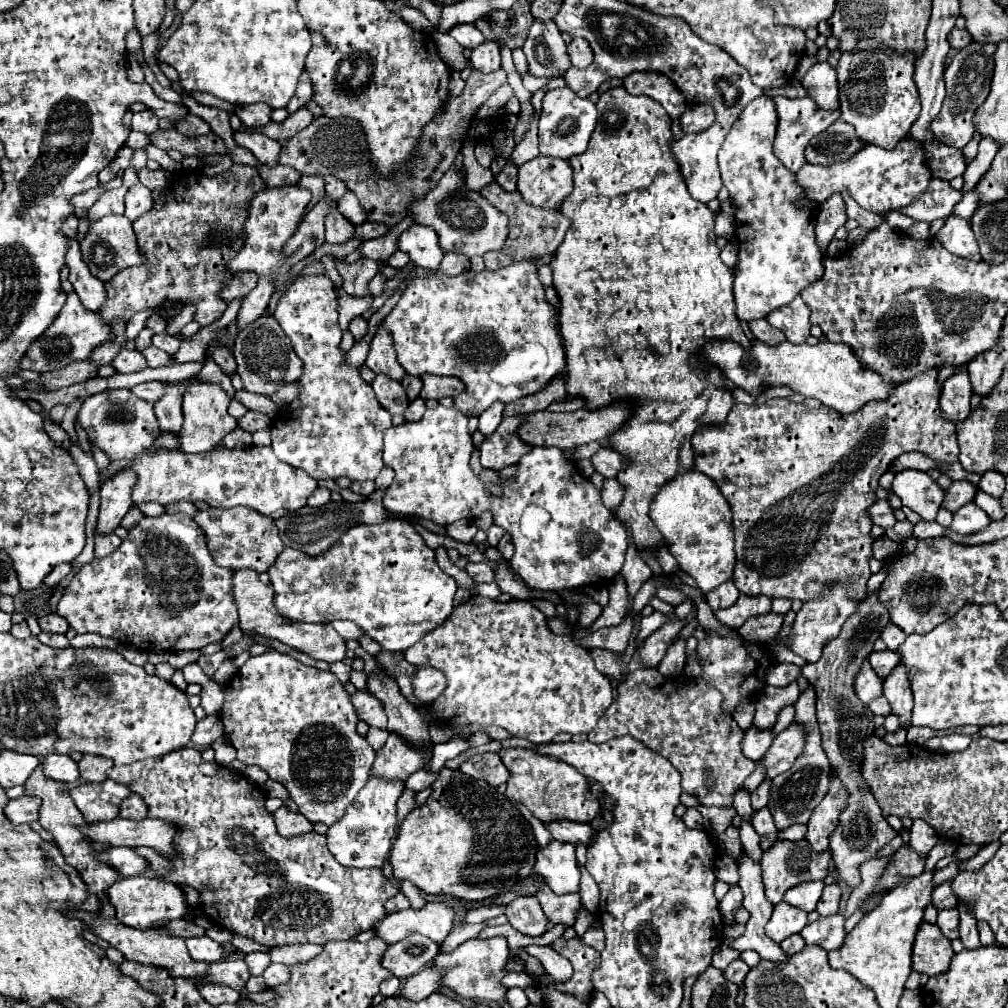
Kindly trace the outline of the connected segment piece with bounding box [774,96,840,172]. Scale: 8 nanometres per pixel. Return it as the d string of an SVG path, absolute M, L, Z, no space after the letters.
M780 96L780 98L776 98L776 110L778 110L778 118L780 118L776 138L782 138L782 140L776 140L774 154L782 160L784 166L790 168L790 172L798 172L806 164L804 148L808 146L810 138L820 134L822 130L826 130L832 122L836 122L840 118L840 114L818 108L808 96L806 98L784 98L784 96Z

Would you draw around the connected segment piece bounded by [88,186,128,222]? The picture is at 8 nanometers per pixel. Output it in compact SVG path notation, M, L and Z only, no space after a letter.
M120 186L116 190L108 190L98 198L98 202L88 210L88 220L96 222L108 214L124 214L124 196L128 188Z

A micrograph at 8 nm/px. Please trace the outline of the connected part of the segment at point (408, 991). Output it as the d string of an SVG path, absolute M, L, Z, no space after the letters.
M426 966L424 970L420 970L418 974L406 980L402 988L402 996L418 1002L436 990L438 990L438 970L434 970L434 966Z

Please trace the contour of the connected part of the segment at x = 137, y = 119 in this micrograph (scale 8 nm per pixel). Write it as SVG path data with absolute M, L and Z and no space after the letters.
M146 108L146 110L132 116L132 130L152 134L156 128L158 128L158 116L152 110Z

